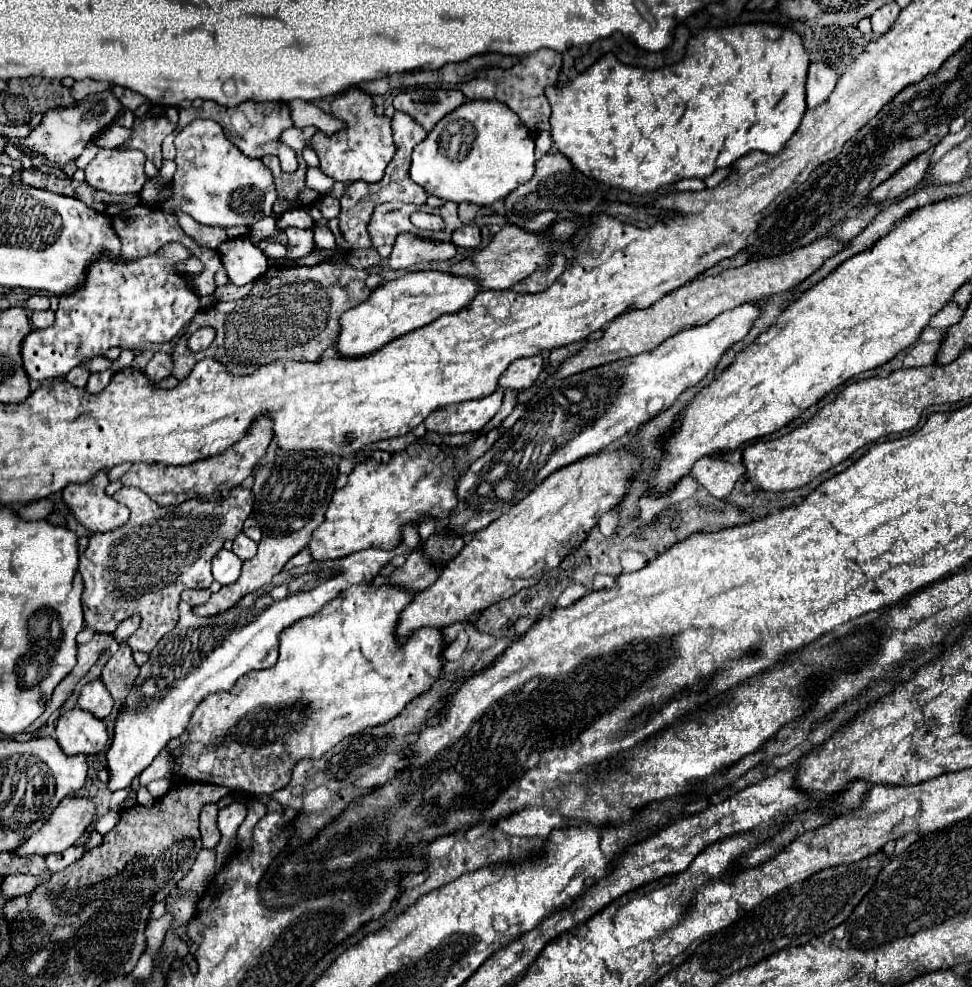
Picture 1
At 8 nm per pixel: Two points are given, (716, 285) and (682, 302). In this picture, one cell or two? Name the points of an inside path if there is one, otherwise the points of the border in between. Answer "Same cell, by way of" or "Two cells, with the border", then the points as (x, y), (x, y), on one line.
Same cell, by way of (682, 296)

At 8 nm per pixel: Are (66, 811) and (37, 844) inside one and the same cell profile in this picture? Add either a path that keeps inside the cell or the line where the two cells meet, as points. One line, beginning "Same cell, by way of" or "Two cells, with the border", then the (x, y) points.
Same cell, by way of (53, 830)

